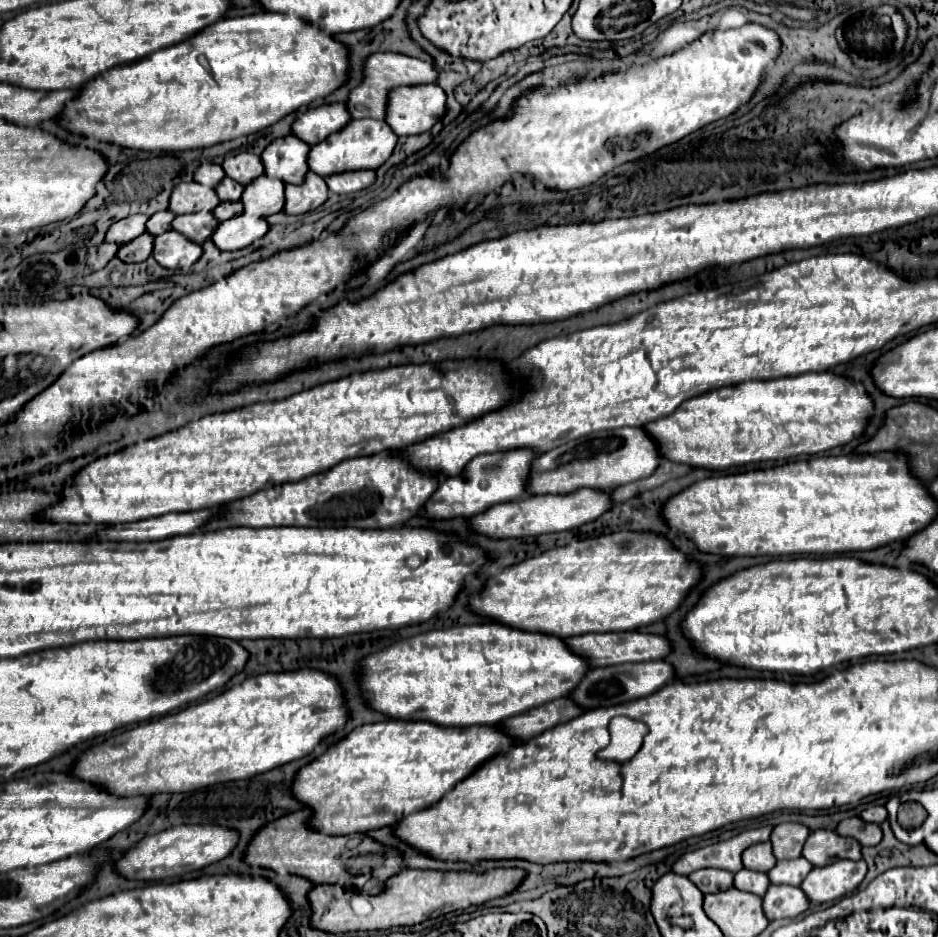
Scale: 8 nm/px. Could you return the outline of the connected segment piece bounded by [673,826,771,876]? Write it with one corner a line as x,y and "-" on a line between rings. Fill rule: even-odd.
763,826
763,828
757,828
757,830
741,832
739,836
729,838
725,842
717,842
717,844
699,848
695,852
683,854
673,864
673,872
681,874
681,876
689,876
691,872
702,868
718,868
735,874
743,868
741,866
741,854
753,844
767,842
769,834
771,834
771,828

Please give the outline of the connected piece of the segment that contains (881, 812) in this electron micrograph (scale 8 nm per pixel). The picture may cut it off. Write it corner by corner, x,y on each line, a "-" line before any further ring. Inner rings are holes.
869,806
861,812
861,818
865,822
873,822
873,824
881,824
887,818
887,810
885,806

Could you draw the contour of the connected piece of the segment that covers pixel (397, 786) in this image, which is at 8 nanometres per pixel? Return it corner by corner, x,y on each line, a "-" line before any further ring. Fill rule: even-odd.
401,720
363,724
351,730
329,750
325,750
319,758
299,768
299,772
293,778
291,792
295,800
311,808
311,828
333,836
369,832
375,828
393,826
403,816
437,804
449,790
455,788
455,784
467,778
485,760
497,756
499,752
503,752
503,748
511,748
513,744
515,742
495,726
443,728
429,722

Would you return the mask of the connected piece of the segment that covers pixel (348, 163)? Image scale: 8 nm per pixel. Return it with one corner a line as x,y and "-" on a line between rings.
351,120
339,132
333,132
327,140
311,146
311,152
307,154
307,164
309,170
313,170
319,176
331,176
351,170
377,170
389,160
395,144
397,136
387,124
379,120

